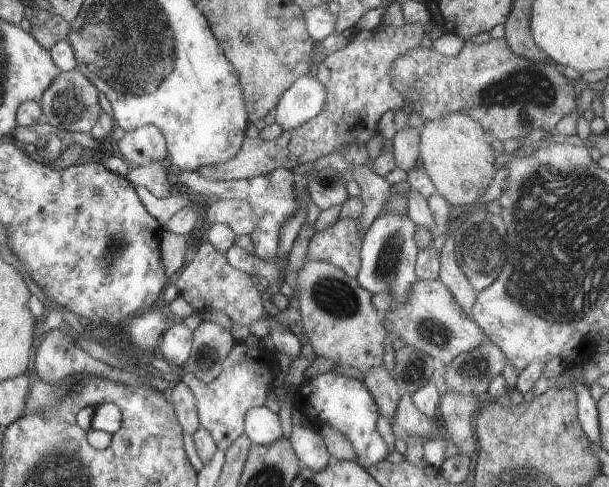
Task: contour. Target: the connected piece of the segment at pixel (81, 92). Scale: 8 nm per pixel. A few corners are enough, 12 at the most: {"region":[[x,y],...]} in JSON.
{"region":[[81,70],[61,71],[40,104],[46,122],[89,133],[103,109]]}

